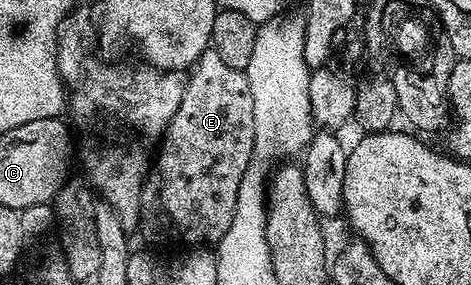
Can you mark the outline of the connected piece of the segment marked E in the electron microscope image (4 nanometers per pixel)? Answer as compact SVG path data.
M210 49L198 57L191 74L185 85L183 101L179 101L179 109L175 117L171 117L165 138L155 152L155 162L143 185L139 224L139 231L145 234L147 242L178 243L181 249L216 245L227 229L231 229L239 183L243 181L243 173L247 173L255 145L255 101L251 101L251 85L245 73L231 69L231 65L226 65L217 51Z

